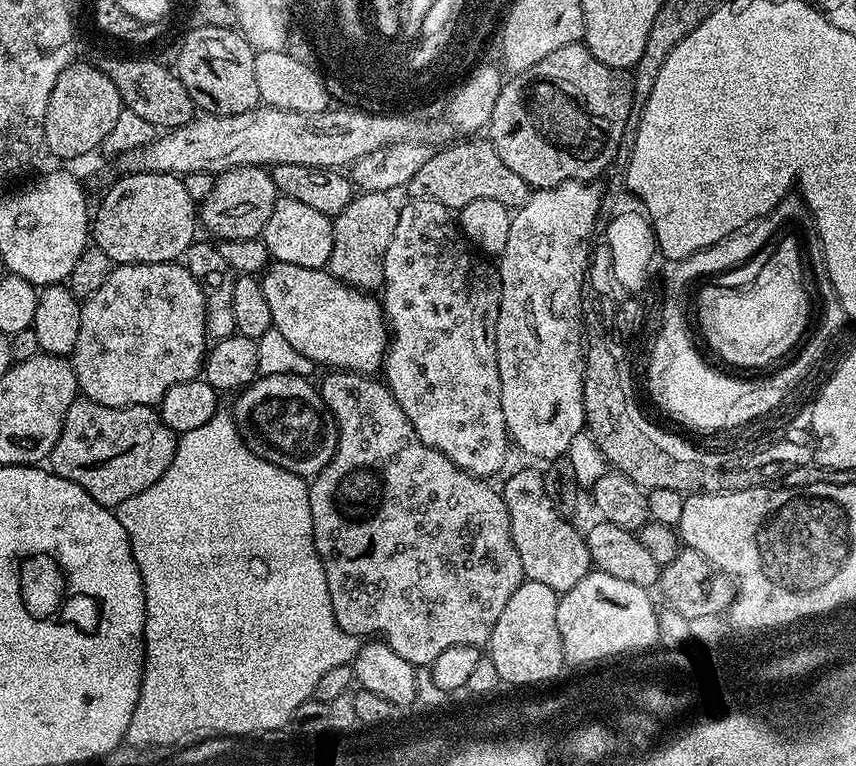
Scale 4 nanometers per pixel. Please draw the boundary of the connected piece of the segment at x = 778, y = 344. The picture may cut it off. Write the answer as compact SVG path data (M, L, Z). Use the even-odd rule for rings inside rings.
M776 248L772 257L761 263L754 274L762 274L759 278L753 275L744 282L741 288L723 288L720 282L712 282L696 296L696 324L708 343L708 348L716 356L721 356L728 364L736 368L764 368L775 360L780 360L792 347L801 343L805 333L800 329L800 292L806 287L804 268L800 265L800 252L796 248Z

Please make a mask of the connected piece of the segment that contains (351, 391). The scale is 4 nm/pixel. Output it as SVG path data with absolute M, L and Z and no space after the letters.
M332 370L324 381L319 381L320 397L332 411L336 419L336 428L340 432L338 446L334 458L319 472L311 477L308 493L310 494L310 514L312 515L312 533L314 546L320 556L322 566L326 570L326 586L330 590L330 600L334 606L334 618L342 630L357 638L379 638L394 650L394 654L402 654L406 662L413 666L430 666L442 650L450 650L450 646L474 646L480 648L487 645L494 634L494 626L498 626L498 617L502 615L506 602L514 595L514 590L523 584L526 577L522 570L522 558L518 558L518 546L514 546L514 538L510 530L510 514L506 510L506 502L499 491L491 488L487 479L472 476L466 470L454 466L446 454L426 446L422 438L410 426L410 418L402 414L402 406L394 398L387 384L368 374Z

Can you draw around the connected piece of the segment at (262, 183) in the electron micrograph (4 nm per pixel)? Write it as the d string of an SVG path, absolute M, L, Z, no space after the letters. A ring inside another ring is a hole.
M242 166L231 168L228 172L221 172L216 176L214 190L198 208L198 220L208 232L221 240L255 240L263 233L266 222L274 210L278 193L272 173L264 166Z

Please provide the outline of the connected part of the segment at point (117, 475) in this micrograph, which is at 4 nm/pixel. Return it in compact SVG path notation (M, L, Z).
M78 398L66 410L62 434L50 457L50 471L82 486L94 502L114 510L166 474L177 439L177 433L164 425L155 407L139 404L115 408Z

